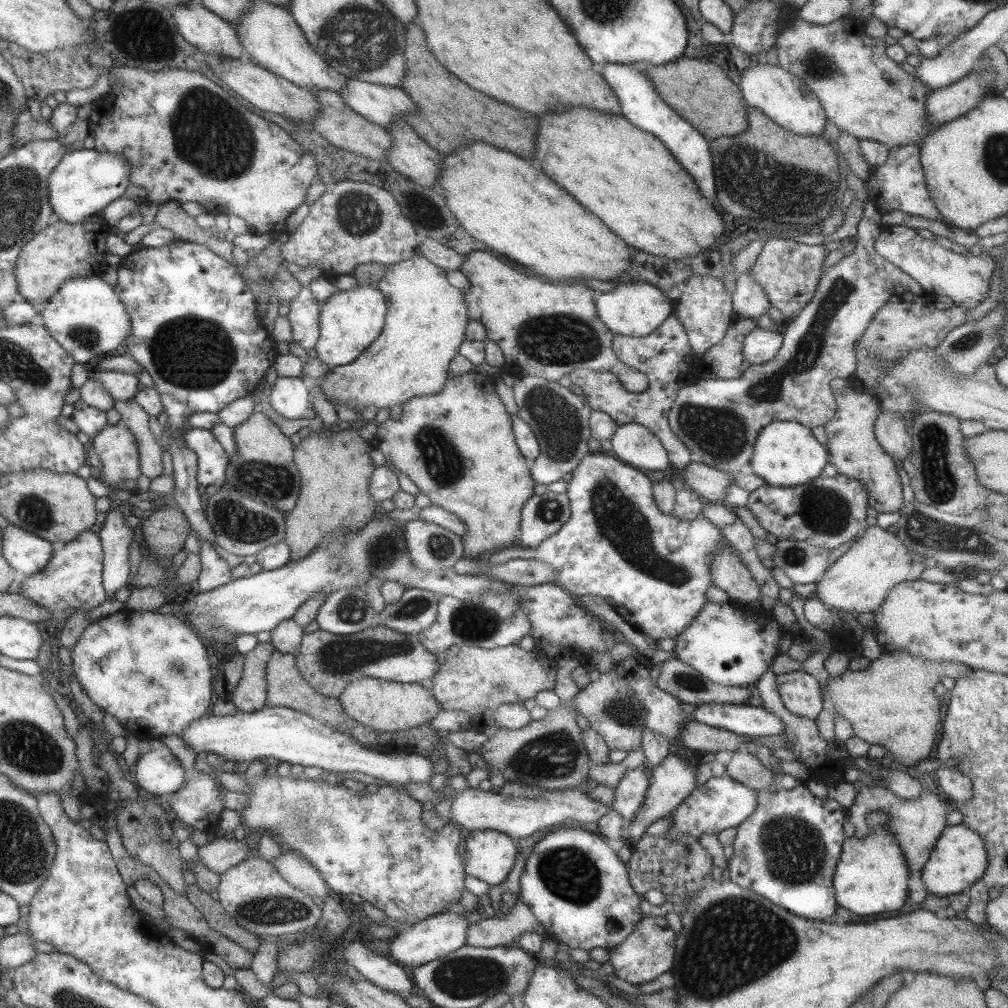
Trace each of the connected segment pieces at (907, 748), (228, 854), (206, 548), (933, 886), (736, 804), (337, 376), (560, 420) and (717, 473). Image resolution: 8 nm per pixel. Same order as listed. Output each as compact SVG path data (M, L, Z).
M904 650L882 653L880 658L872 661L864 670L848 669L838 678L828 678L822 689L826 690L823 696L833 712L837 712L850 721L854 735L862 738L870 745L880 745L887 748L892 763L900 767L914 765L920 760L926 760L936 748L936 732L940 724L940 700L934 695L934 688L941 678L957 679L970 675L972 669L958 662L937 662L915 658Z
M224 837L215 838L210 843L199 847L199 862L208 870L222 874L232 866L244 861L248 855L257 853L256 845L248 839L226 840Z
M198 538L201 545L201 574L198 578L198 592L206 593L232 581L232 569L228 561L220 557L215 548Z
M964 823L958 825L947 825L938 842L934 845L934 850L928 862L922 869L922 880L927 886L928 892L936 895L948 896L958 894L969 889L982 875L988 866L988 851L986 843L980 834L975 833Z
M729 776L710 777L707 782L696 786L682 804L664 816L673 821L670 829L664 834L668 839L676 841L686 836L700 838L702 833L719 833L726 829L736 829L756 810L758 794L758 791L736 782Z
M416 252L412 258L408 258L405 261L387 266L384 276L376 283L376 287L386 295L387 316L384 328L380 335L378 335L378 338L370 343L370 346L366 347L364 352L362 352L354 362L331 368L328 374L318 380L321 391L326 395L326 400L334 406L338 405L338 403L344 403L351 406L355 412L362 412L362 410L366 409L368 406L374 406L376 410L380 410L381 408L392 408L395 404L402 405L412 397L436 394L444 387L444 383L451 377L450 362L452 362L454 356L459 354L459 346L467 339L466 328L468 322L471 321L468 317L468 307L466 307L466 301L464 300L464 292L450 284L446 272L447 270L445 268L436 266L420 252Z
M542 377L516 378L513 391L519 408L518 416L531 426L540 445L538 458L528 460L534 482L548 485L564 478L564 474L572 473L580 460L590 453L589 420L593 408L588 405L588 399L584 395L574 394L558 382Z
M691 462L681 471L686 487L699 494L706 502L724 502L726 488L735 482L730 473L706 463Z

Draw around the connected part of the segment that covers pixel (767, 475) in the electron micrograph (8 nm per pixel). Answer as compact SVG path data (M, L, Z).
M772 421L762 427L755 442L754 454L751 460L753 473L762 477L770 486L798 486L820 477L828 462L828 451L818 442L812 429L798 421Z

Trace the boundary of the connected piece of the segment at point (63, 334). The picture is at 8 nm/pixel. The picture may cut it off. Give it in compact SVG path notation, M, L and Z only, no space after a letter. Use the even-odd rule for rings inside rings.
M99 276L78 277L66 280L62 286L58 288L58 292L54 296L50 296L49 300L42 304L39 309L39 321L50 331L50 336L56 339L62 348L70 354L76 363L86 364L94 358L102 358L107 354L115 354L123 351L124 340L132 330L132 322L126 306L122 301L118 300L118 295L114 291L112 285L108 285Z

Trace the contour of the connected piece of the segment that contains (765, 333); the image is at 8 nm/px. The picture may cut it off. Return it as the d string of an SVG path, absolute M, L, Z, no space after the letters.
M757 327L745 336L742 352L746 365L759 365L776 356L783 343L783 335L778 331L770 331Z

